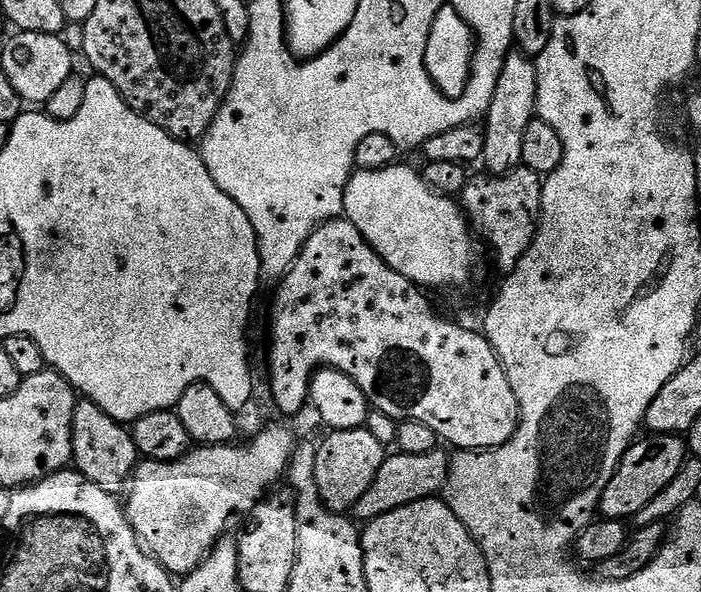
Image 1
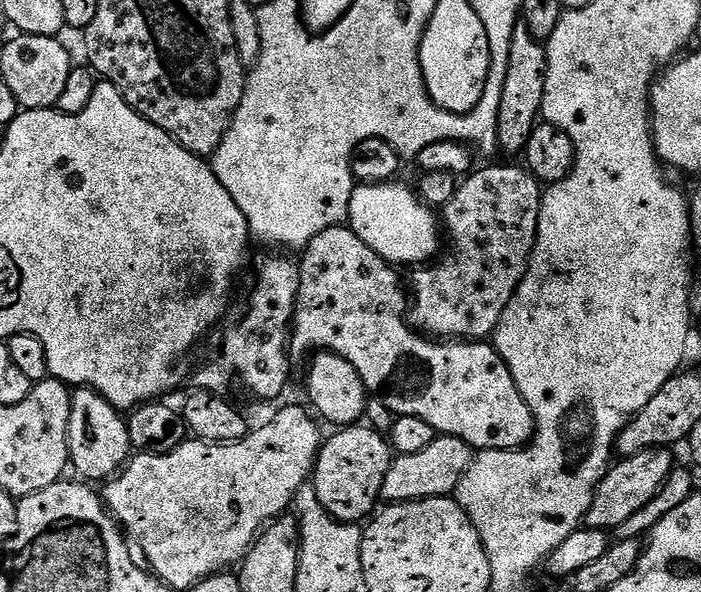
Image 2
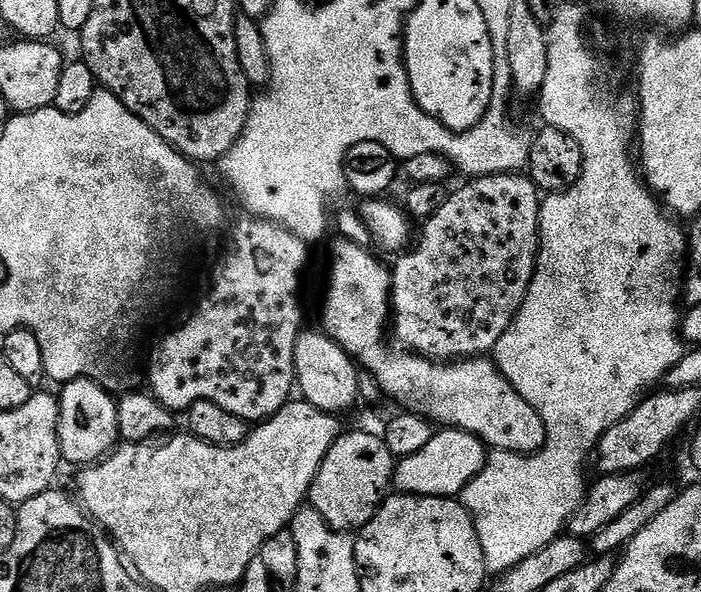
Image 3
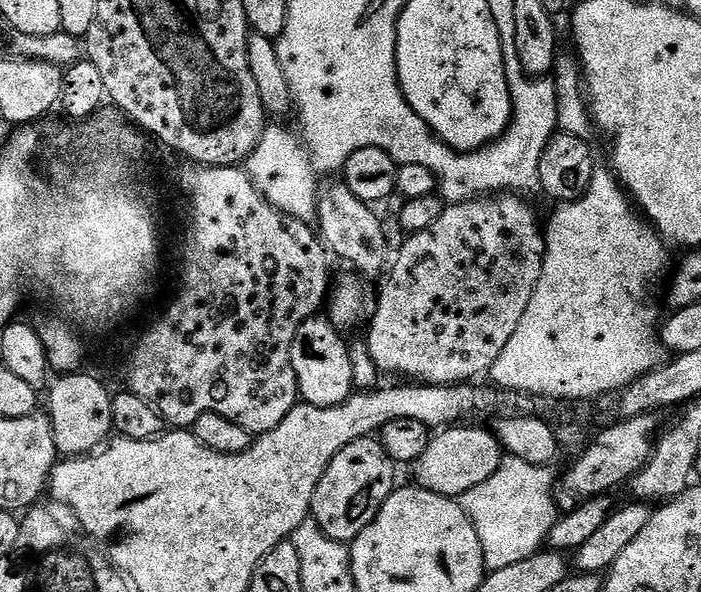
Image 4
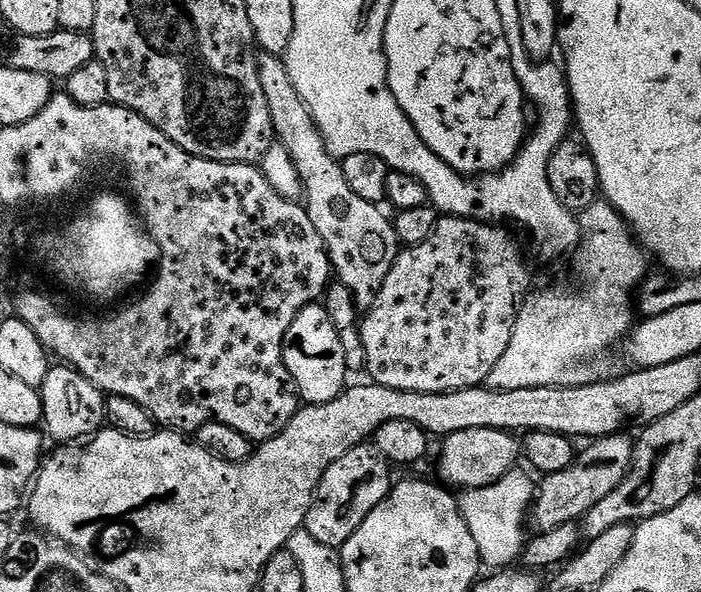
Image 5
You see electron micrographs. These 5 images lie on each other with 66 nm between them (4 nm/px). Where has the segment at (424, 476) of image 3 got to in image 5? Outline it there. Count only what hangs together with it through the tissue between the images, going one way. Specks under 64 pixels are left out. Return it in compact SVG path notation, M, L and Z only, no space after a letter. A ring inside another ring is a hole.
M466 430L465 432L455 432L443 437L441 444L444 445L440 448L441 478L439 477L439 479L445 485L451 486L453 489L460 488L459 490L485 488L494 482L498 482L506 473L513 471L517 467L516 459L521 459L522 456L521 441L513 433L503 432L502 430Z

